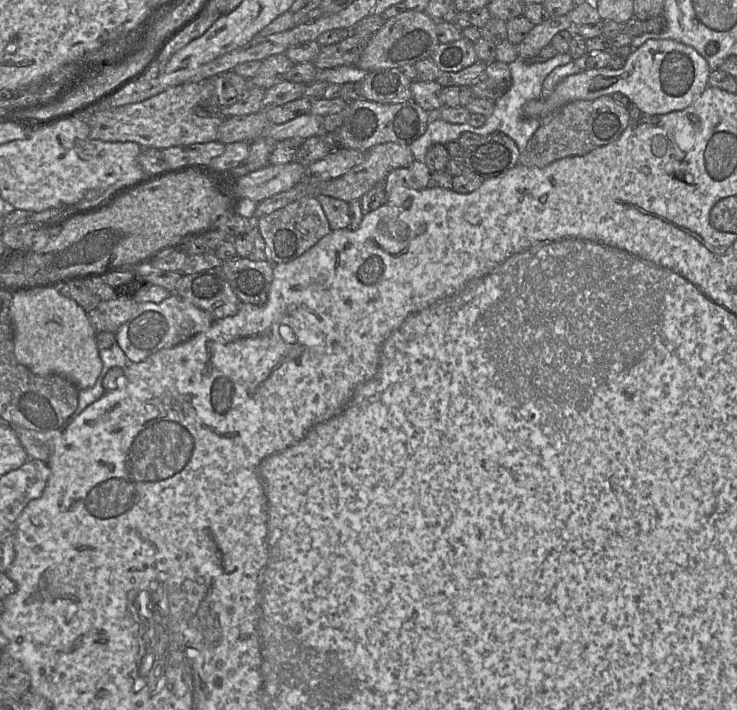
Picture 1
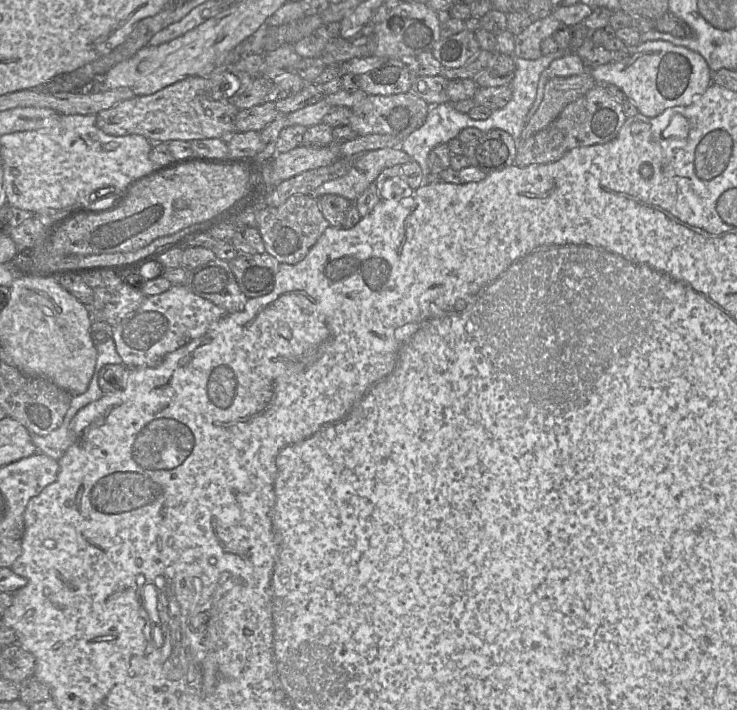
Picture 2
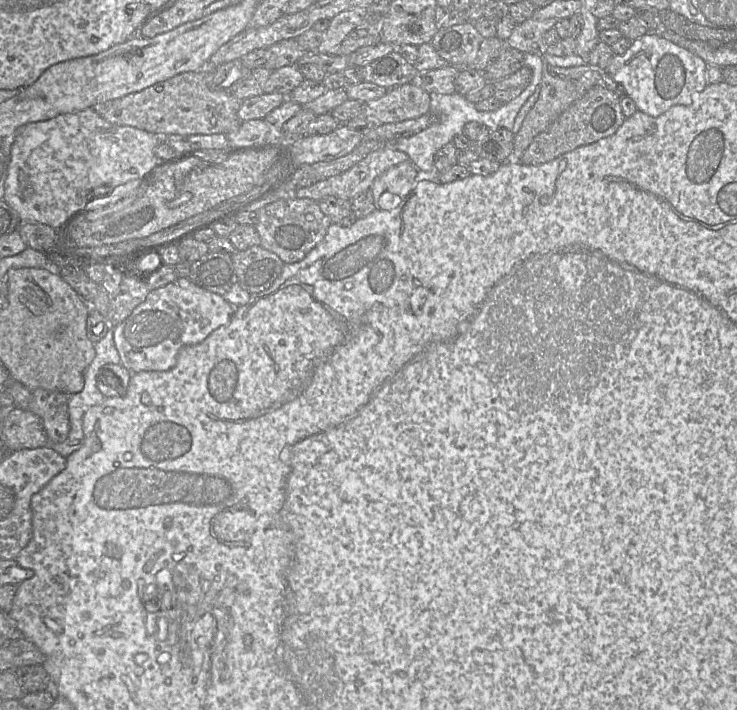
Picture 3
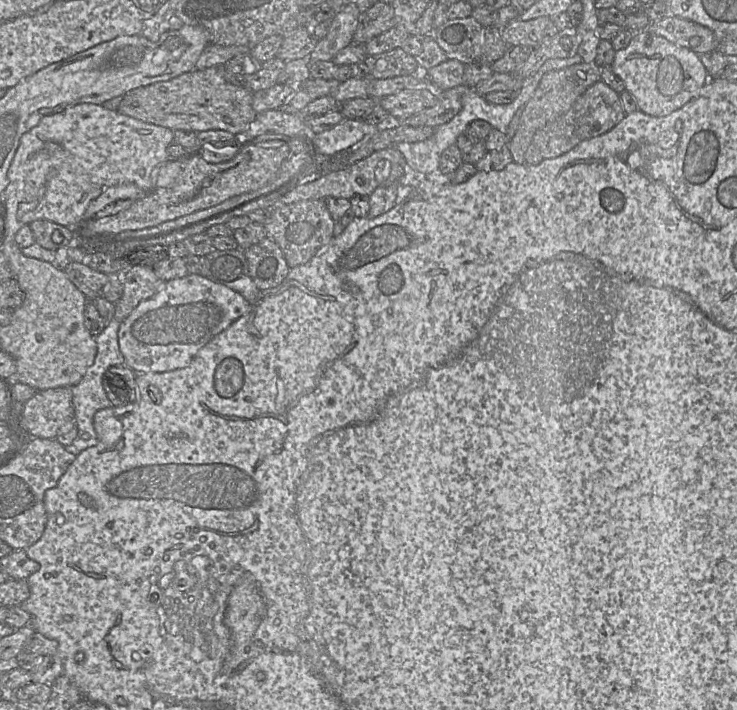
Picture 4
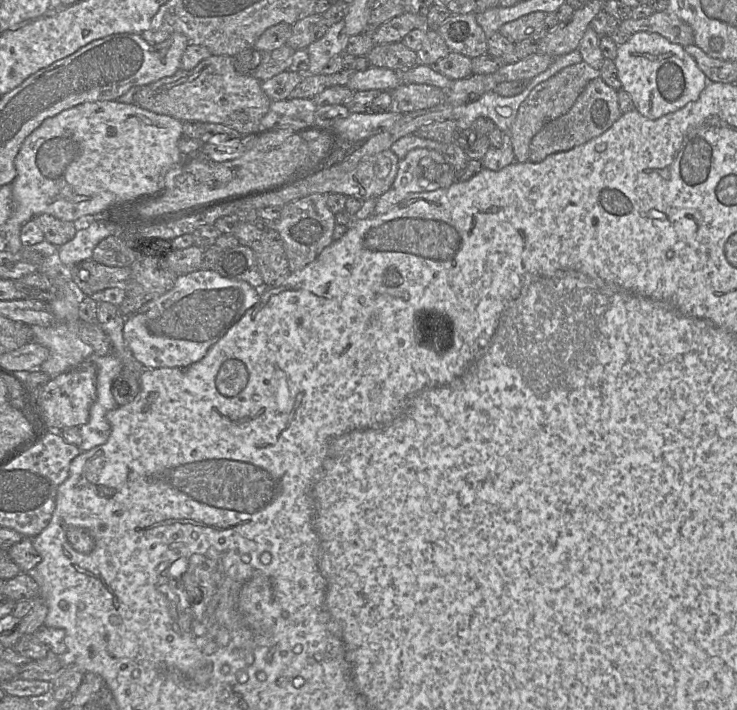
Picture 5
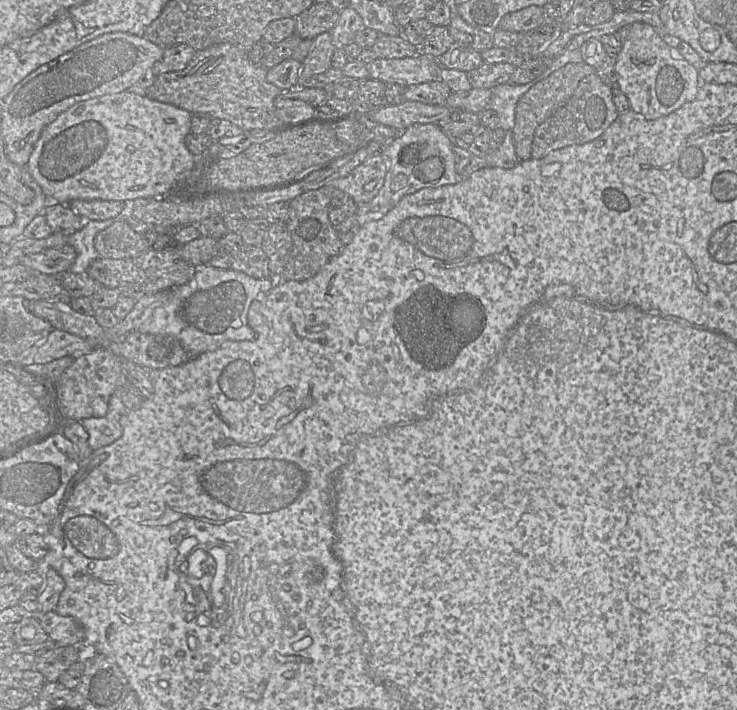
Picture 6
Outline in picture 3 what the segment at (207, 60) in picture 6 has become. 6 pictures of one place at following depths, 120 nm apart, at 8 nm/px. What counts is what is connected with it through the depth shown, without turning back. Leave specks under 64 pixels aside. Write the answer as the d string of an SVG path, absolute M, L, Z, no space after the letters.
M207 65L205 68L193 72L178 74L163 82L159 82L144 90L110 100L94 108L107 122L118 126L131 126L161 137L172 134L183 136L229 134L237 131L242 124L238 116L241 102L233 95L222 90L212 88L212 68L218 66Z

